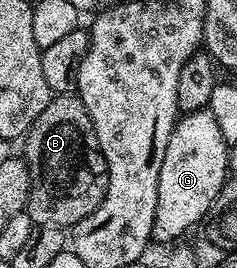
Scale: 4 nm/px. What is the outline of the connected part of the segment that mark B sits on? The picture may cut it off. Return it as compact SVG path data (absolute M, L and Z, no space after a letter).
M52 95L49 106L41 110L37 122L33 122L26 136L22 137L22 144L21 156L26 160L31 175L31 197L27 200L25 210L31 216L32 225L74 226L77 222L81 222L81 218L89 218L89 214L97 210L97 206L107 193L107 160L101 154L93 122L78 95Z

